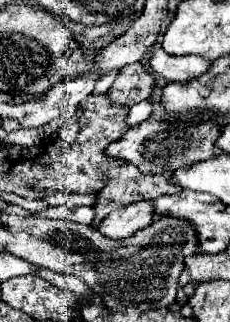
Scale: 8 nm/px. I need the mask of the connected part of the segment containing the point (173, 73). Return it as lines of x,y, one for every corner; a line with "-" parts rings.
156,47
154,55
150,57
150,67
154,73
166,77
168,81
180,81
180,83
204,75
210,69
210,65
212,65
210,59
202,59
198,55
176,57
176,55
168,55
162,47

